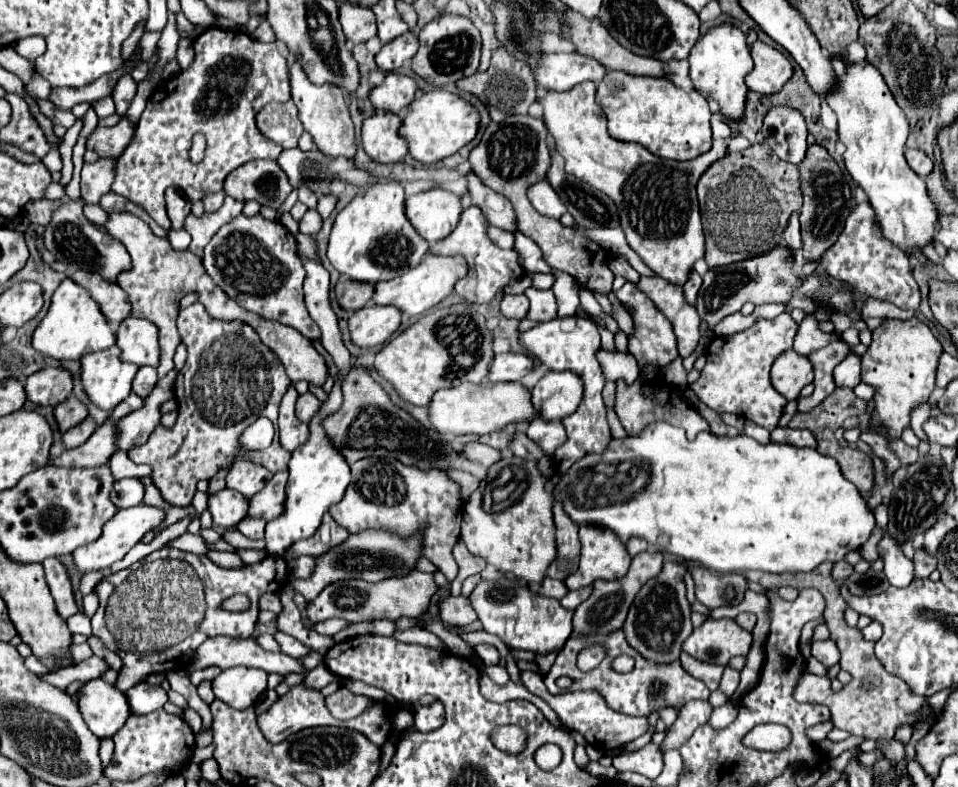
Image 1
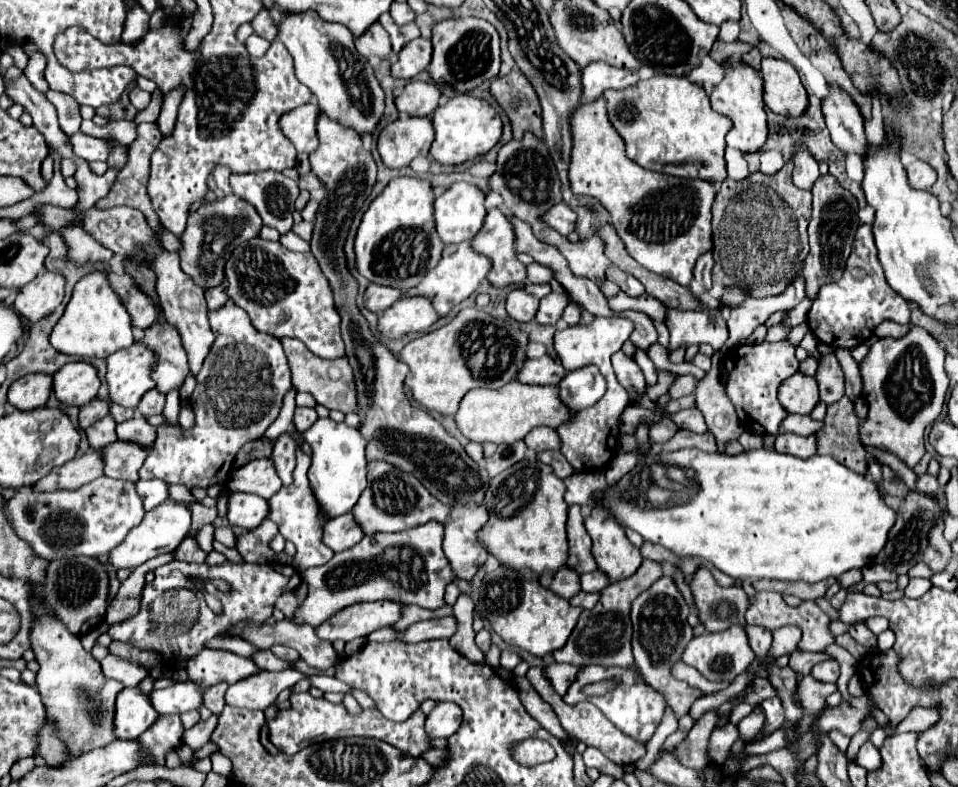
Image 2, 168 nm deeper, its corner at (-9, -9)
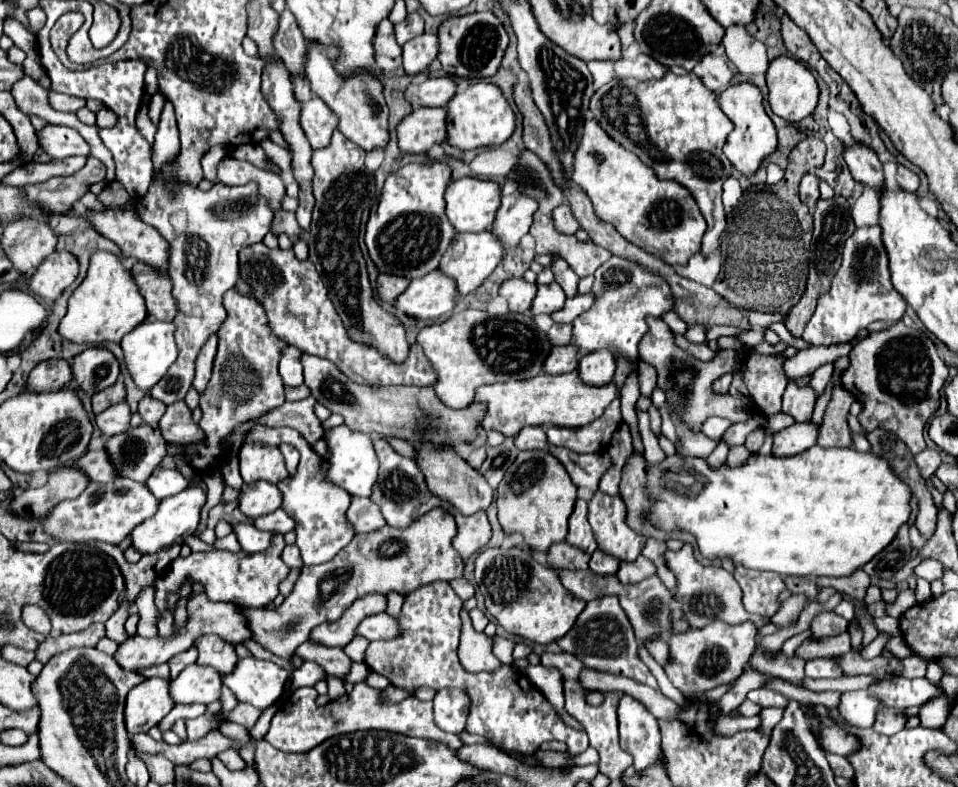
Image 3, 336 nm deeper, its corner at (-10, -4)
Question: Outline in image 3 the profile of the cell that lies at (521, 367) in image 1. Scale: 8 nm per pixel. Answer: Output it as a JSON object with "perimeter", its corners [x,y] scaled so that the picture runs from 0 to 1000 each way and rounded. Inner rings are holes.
{"perimeter":[[[599,437],[591,440],[578,440],[574,452],[568,460],[568,473],[570,475],[591,475],[603,468],[603,442]]]}

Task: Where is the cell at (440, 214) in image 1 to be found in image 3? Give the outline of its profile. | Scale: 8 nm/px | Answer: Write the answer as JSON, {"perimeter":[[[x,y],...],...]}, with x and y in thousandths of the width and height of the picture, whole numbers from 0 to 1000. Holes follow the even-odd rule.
{"perimeter":[[[480,226],[466,241],[466,272],[478,295],[511,292],[522,264],[522,234],[501,226]]]}

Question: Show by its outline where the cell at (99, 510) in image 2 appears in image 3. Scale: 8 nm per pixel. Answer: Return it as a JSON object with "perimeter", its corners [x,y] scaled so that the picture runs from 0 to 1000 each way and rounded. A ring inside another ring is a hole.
{"perimeter":[[[136,607],[119,610],[115,615],[98,615],[94,612],[92,620],[86,625],[84,633],[65,638],[54,648],[54,653],[44,661],[46,673],[54,679],[58,686],[65,689],[113,689],[113,691],[125,691],[136,676],[150,663],[152,658],[161,656],[165,648],[165,633],[157,625],[152,615],[138,612]]]}

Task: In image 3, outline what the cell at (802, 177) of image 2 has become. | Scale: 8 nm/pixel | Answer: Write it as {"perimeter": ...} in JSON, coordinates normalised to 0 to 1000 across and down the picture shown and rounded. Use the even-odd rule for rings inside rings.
{"perimeter":[[[841,221],[841,224],[837,226],[837,234],[835,234],[835,254],[837,254],[837,257],[846,264],[846,269],[848,269],[854,252],[856,252],[854,226],[852,226],[852,221]]]}

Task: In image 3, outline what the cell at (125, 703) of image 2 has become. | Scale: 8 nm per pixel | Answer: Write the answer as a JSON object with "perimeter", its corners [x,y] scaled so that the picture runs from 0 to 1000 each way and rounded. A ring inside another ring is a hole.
{"perimeter":[[[154,861],[140,872],[132,887],[132,925],[134,933],[154,930],[163,922],[177,902],[182,889],[177,884],[177,864],[173,861]]]}

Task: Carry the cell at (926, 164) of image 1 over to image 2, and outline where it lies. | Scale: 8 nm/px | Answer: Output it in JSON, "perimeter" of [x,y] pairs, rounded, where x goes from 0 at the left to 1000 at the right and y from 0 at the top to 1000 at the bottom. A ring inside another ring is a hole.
{"perimeter":[[[953,205],[951,210],[947,210],[947,222],[949,222],[951,238],[955,240],[970,243],[972,235],[978,230],[978,217],[966,205]]]}

